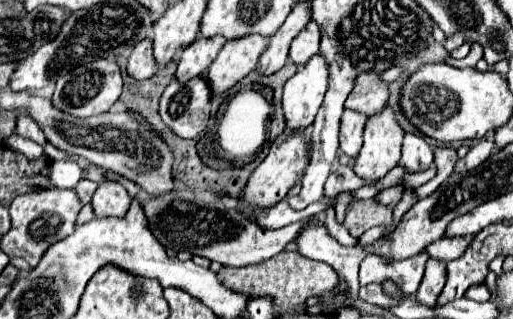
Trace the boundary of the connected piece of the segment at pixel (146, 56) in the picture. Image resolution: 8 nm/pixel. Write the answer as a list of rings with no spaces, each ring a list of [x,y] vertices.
[[[141,40],[127,62],[127,74],[135,80],[147,80],[157,72],[157,62],[153,60],[151,40]]]

